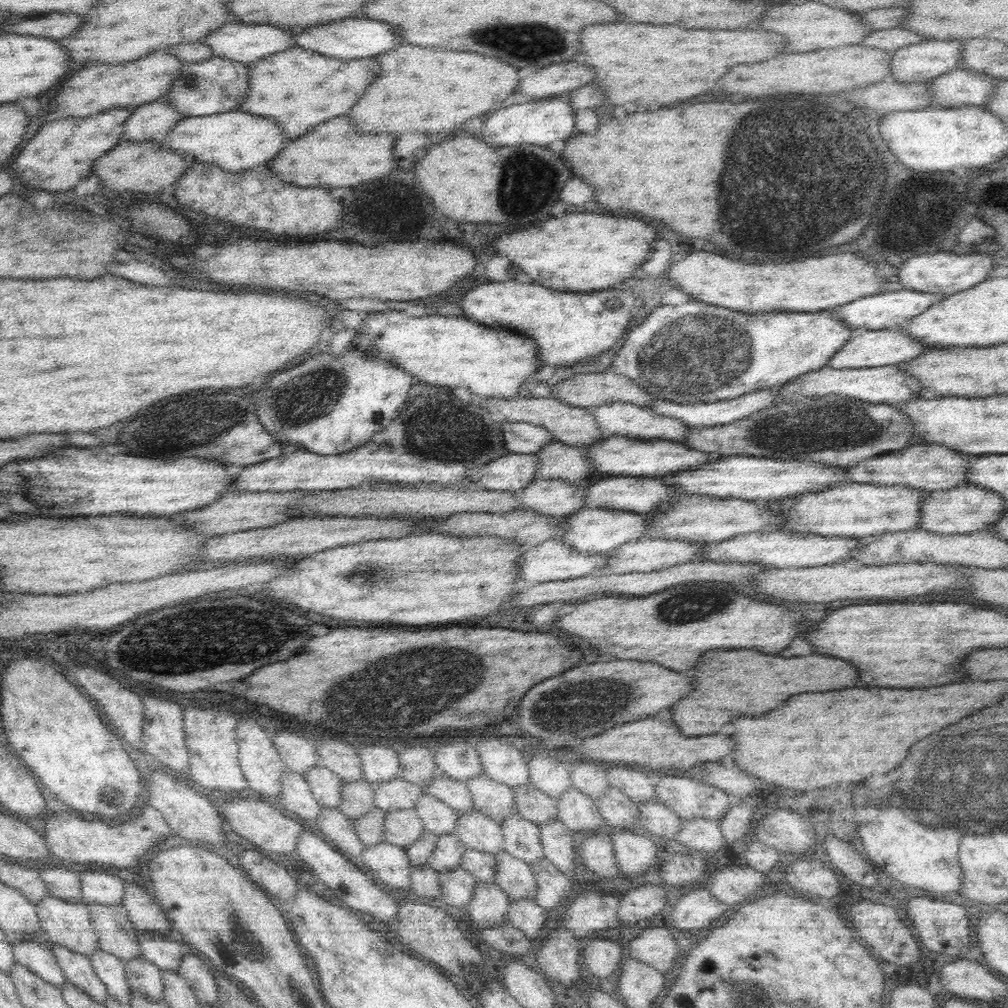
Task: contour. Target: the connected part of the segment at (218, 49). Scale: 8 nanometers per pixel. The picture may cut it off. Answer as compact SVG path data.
M224 24L224 28L212 32L212 36L202 41L212 47L212 53L216 57L222 57L238 61L238 63L252 66L254 63L278 52L294 48L294 32L274 28L268 24Z

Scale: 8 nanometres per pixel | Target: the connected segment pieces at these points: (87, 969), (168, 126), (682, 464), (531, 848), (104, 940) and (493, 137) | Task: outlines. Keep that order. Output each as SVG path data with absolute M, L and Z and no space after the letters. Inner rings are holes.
M53 944L54 953L66 981L80 988L89 998L99 1004L105 1004L107 996L106 985L97 977L91 965L91 960L80 952L64 948L64 945Z
M158 100L132 109L132 114L124 122L122 138L126 141L160 142L180 120L186 118L168 101Z
M610 437L600 442L594 442L586 446L588 451L588 461L594 467L594 471L606 472L611 476L620 477L659 477L678 472L678 470L688 470L688 468L698 468L710 462L716 462L726 456L702 452L690 447L684 443L675 443L666 440L643 440L634 437Z
M520 813L506 816L500 823L503 834L503 848L515 858L534 864L544 858L539 826L526 820Z
M92 903L87 905L87 910L100 949L122 962L142 957L138 932L132 927L123 905Z
M568 95L504 106L486 115L486 124L481 128L482 138L488 140L486 143L496 146L518 146L518 144L546 146L556 140L568 140L570 136L576 134L575 111Z

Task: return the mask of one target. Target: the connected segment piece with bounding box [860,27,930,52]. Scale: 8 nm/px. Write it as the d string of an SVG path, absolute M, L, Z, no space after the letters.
M906 27L892 28L892 30L873 30L860 44L876 47L883 51L894 52L900 48L908 48L920 42L930 40Z

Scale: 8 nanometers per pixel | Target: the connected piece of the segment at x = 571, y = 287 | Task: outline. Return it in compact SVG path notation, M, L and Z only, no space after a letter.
M574 212L574 214L564 214L560 218L552 218L538 228L504 234L494 242L492 248L496 254L508 256L520 268L518 272L528 274L536 284L542 284L556 291L589 293L610 289L616 284L630 280L646 262L646 256L650 254L650 248L656 240L658 240L656 228L648 226L642 220L614 218L614 216L602 216L602 214L590 214L590 212Z

